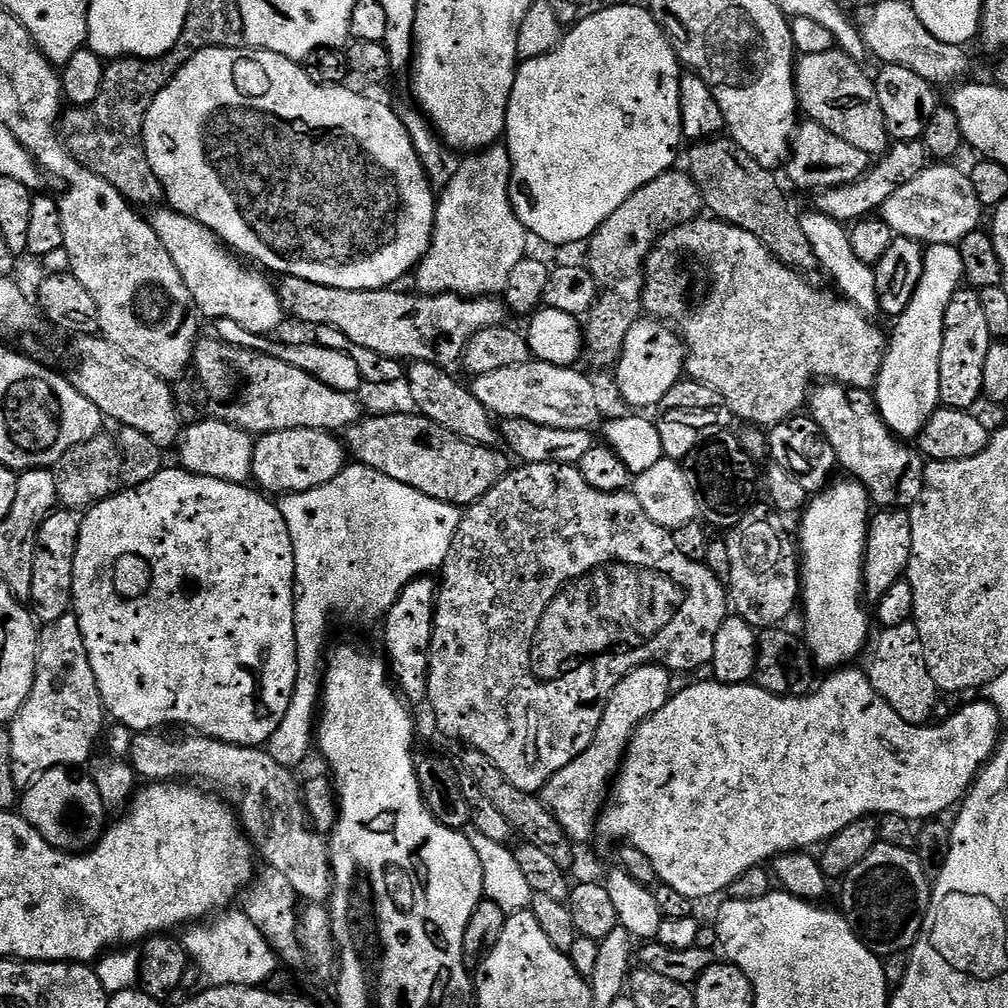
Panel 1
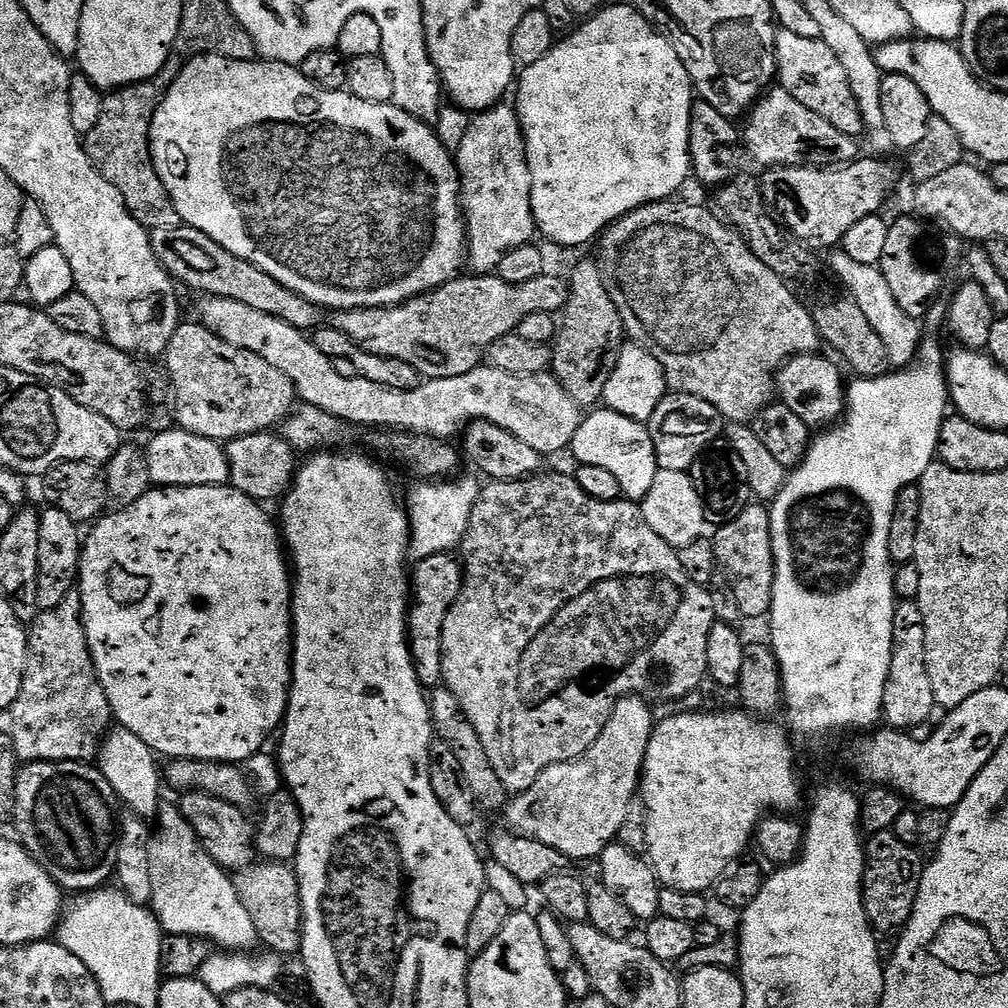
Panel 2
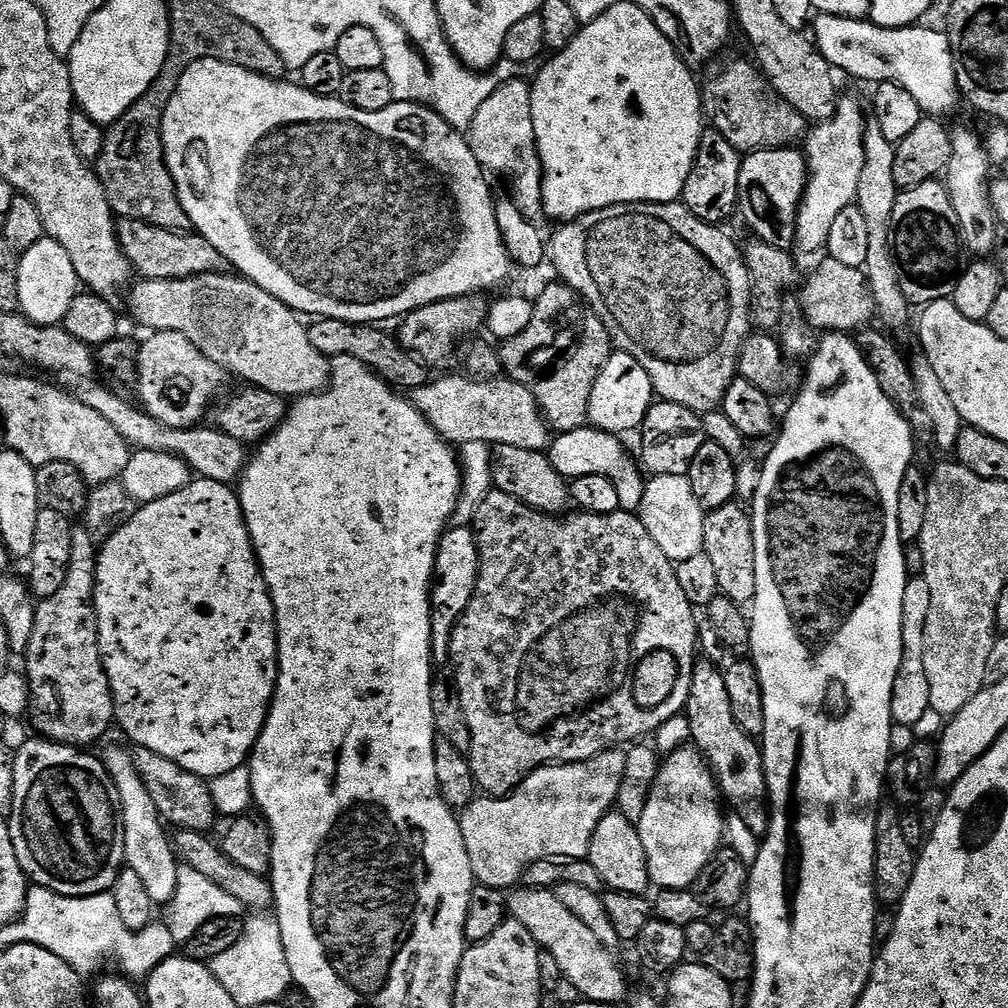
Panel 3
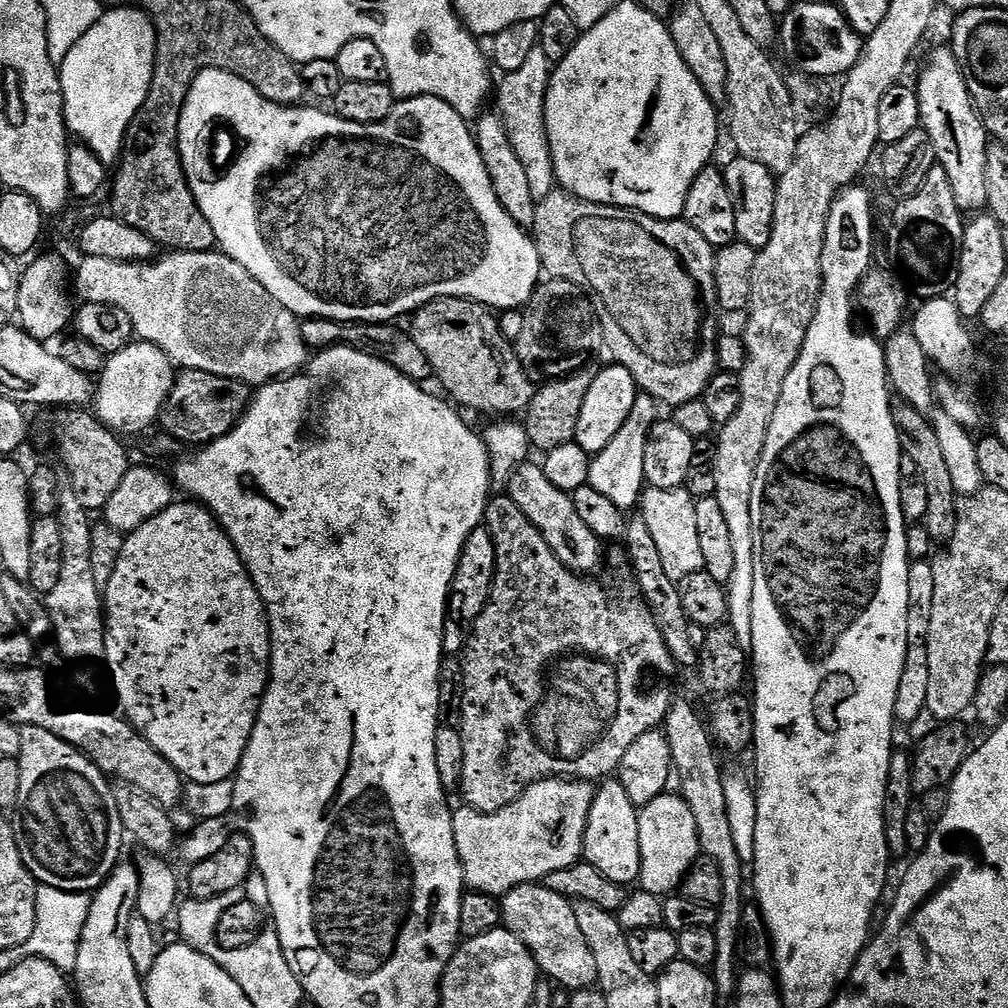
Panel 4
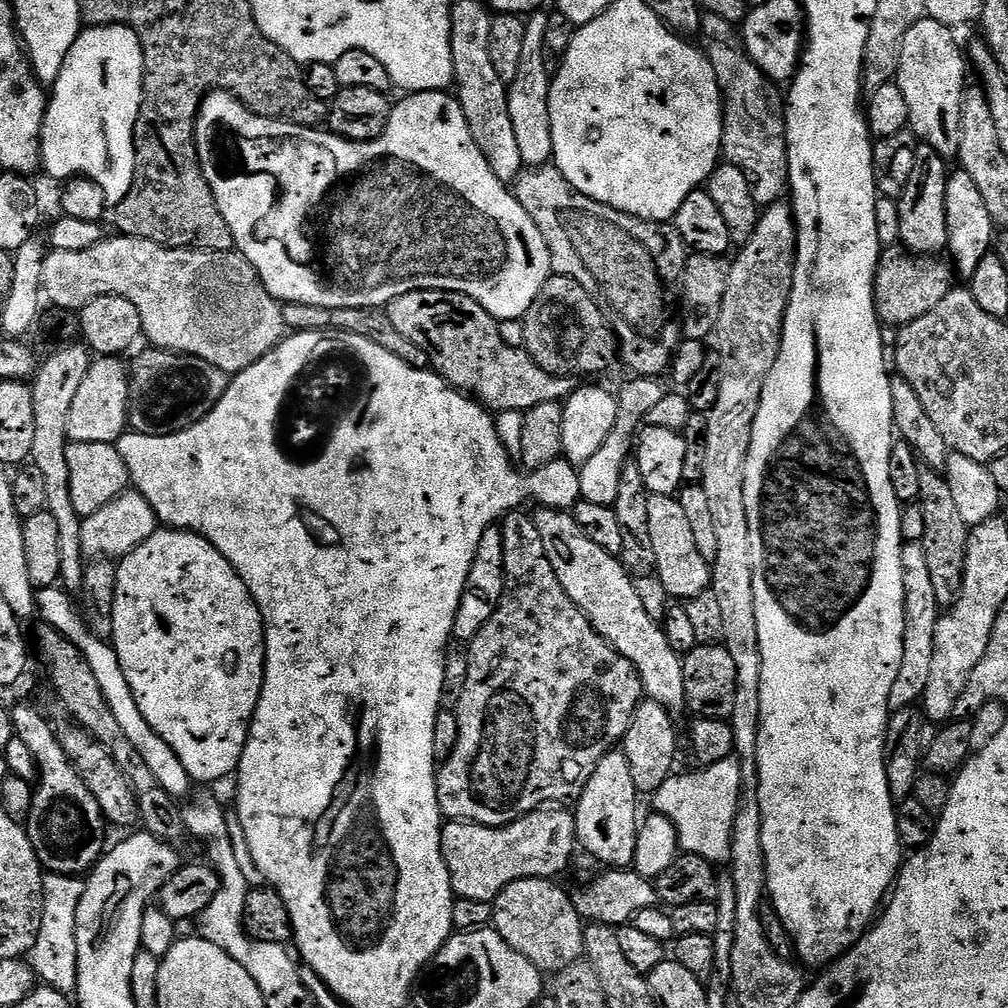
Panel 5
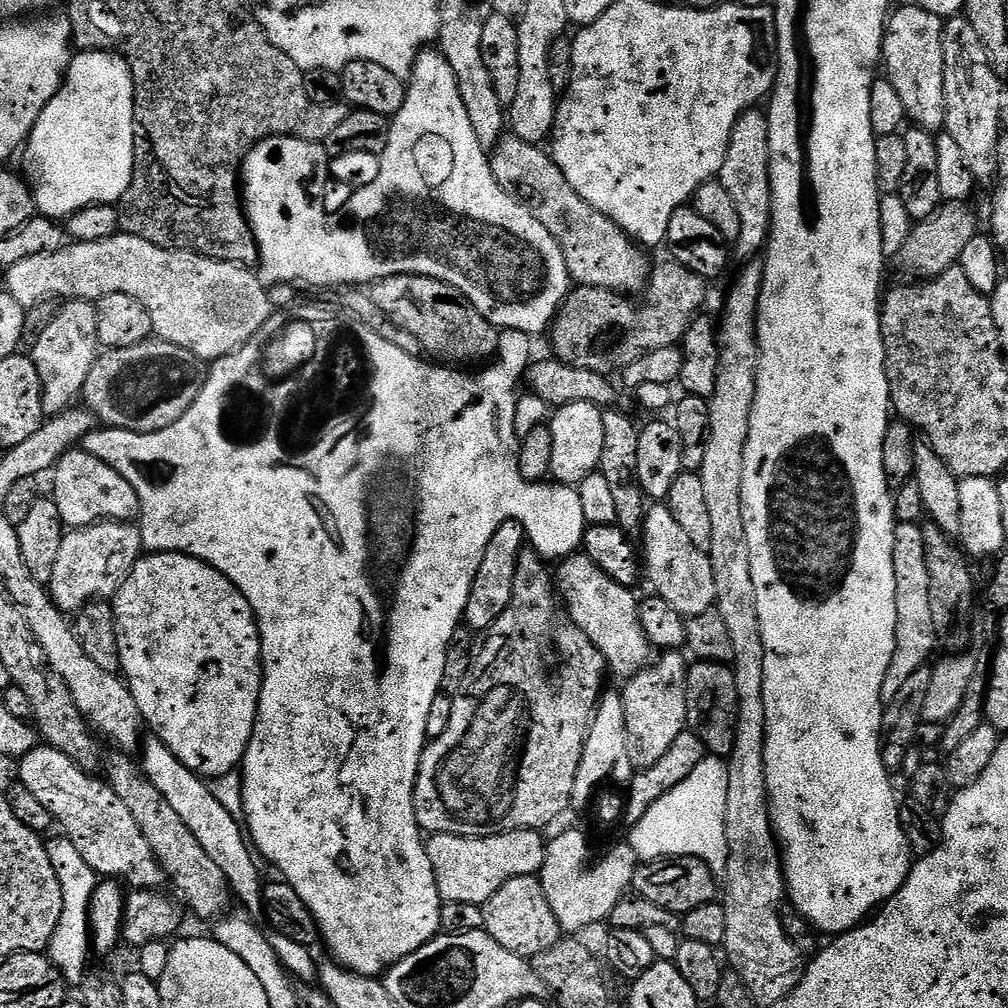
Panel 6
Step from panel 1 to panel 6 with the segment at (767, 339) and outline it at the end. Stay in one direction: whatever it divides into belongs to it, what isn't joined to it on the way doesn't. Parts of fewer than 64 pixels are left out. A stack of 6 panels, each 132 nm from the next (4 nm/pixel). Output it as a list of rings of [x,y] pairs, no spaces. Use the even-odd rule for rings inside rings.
[[[508,134],[491,149],[492,173],[508,195],[516,197],[525,208],[550,230],[566,258],[569,277],[586,288],[619,289],[620,280],[647,277],[650,263],[643,247],[627,236],[606,214],[594,210],[566,182],[562,170],[543,147],[522,142]]]

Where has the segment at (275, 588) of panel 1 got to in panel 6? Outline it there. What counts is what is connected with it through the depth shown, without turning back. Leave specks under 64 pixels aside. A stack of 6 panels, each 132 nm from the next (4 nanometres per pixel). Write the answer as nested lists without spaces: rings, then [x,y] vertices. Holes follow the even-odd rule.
[[[154,552],[141,555],[130,575],[116,591],[116,595],[111,597],[110,603],[116,619],[122,676],[128,689],[134,694],[134,702],[138,702],[141,721],[147,727],[148,724],[152,727],[149,728],[151,735],[157,736],[191,772],[195,772],[201,778],[215,778],[227,772],[237,771],[252,737],[260,705],[260,691],[264,685],[264,670],[260,663],[260,626],[256,622],[256,614],[250,602],[221,572],[214,570],[206,562],[181,552]]]

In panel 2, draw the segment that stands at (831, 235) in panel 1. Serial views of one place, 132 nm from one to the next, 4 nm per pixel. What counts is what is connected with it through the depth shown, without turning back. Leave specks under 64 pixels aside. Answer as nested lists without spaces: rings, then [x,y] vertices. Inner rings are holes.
[[[847,250],[833,251],[831,256],[832,272],[844,283],[843,291],[851,296],[854,302],[858,302],[863,316],[870,321],[870,326],[874,326],[876,333],[882,337],[889,365],[896,370],[908,367],[913,360],[917,359],[920,350],[921,321],[915,316],[906,314],[906,310],[902,310],[902,306],[898,306],[879,266],[858,262],[855,258],[850,258]]]

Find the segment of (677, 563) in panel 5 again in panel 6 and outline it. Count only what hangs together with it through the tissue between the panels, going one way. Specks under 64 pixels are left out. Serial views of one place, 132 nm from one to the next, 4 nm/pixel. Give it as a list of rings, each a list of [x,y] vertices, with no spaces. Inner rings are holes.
[[[653,503],[645,511],[643,536],[642,564],[643,567],[644,564],[648,567],[648,580],[656,587],[653,588],[655,595],[666,598],[666,602],[670,602],[670,606],[674,606],[674,610],[678,610],[686,618],[713,611],[716,587],[712,559],[709,558],[705,549],[694,546],[690,534],[686,534],[686,530],[678,526],[678,518],[674,518],[667,503]]]

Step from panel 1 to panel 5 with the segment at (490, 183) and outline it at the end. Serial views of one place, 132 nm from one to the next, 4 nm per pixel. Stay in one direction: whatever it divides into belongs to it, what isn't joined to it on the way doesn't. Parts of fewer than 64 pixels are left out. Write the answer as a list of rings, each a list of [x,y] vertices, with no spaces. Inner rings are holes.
[[[537,10],[527,17],[526,42],[522,42],[522,62],[518,66],[516,80],[508,90],[510,122],[514,122],[514,134],[522,162],[529,168],[543,168],[552,160],[552,131],[550,130],[550,68],[544,61],[544,48],[548,39],[548,16]]]

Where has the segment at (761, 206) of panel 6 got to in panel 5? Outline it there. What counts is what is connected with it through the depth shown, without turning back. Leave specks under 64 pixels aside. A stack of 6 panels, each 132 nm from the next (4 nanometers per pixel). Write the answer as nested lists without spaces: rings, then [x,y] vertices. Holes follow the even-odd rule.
[[[708,14],[702,20],[702,36],[705,36],[703,51],[720,83],[724,101],[724,133],[722,156],[725,161],[746,174],[752,183],[752,193],[757,204],[775,204],[788,188],[788,143],[784,121],[785,97],[777,85],[764,75],[749,56],[748,49],[733,21],[723,20]]]

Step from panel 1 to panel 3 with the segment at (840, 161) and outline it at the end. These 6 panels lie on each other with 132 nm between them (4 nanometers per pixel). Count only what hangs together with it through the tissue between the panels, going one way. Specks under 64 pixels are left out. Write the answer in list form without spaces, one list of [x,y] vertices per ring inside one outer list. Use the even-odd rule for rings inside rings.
[[[736,60],[728,64],[717,76],[712,76],[702,84],[702,107],[704,115],[710,121],[711,127],[730,142],[741,154],[759,152],[761,148],[787,148],[805,139],[809,131],[809,121],[794,106],[790,106],[780,96],[772,91],[769,83],[764,78],[763,72],[755,63],[747,64],[744,60]]]

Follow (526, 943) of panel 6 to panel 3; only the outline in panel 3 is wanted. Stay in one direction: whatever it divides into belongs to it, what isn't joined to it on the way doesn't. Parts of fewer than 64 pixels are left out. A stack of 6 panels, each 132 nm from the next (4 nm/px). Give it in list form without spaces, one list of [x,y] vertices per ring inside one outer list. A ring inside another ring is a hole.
[[[521,887],[508,896],[508,910],[511,919],[522,922],[522,926],[530,930],[534,942],[543,951],[554,954],[558,970],[562,970],[564,979],[574,983],[583,999],[608,1006],[618,1003],[627,994],[628,980],[616,961],[617,953],[602,946],[602,942],[594,938],[594,933],[586,930],[586,925],[578,922],[578,918],[574,918],[574,914],[570,914],[570,910],[566,910],[566,906],[558,902],[555,891]]]

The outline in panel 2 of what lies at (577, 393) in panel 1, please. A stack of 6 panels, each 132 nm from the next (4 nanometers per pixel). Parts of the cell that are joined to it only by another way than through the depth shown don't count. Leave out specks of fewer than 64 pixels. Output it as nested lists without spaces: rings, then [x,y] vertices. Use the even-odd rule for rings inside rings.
[[[205,295],[201,300],[204,301],[200,304],[199,323],[226,342],[278,366],[290,378],[303,403],[318,406],[318,410],[326,410],[326,414],[334,414],[350,425],[365,424],[368,430],[405,430],[452,438],[469,422],[485,420],[502,426],[502,430],[510,430],[514,438],[522,438],[522,442],[542,454],[560,452],[563,448],[565,451],[574,434],[578,434],[582,409],[548,372],[515,376],[481,366],[470,370],[470,374],[458,374],[458,378],[425,379],[414,390],[394,390],[394,386],[378,386],[378,382],[366,382],[361,376],[338,374],[332,359],[322,354],[301,329],[282,322],[282,318],[264,314],[262,310],[250,310],[242,302],[221,296]]]

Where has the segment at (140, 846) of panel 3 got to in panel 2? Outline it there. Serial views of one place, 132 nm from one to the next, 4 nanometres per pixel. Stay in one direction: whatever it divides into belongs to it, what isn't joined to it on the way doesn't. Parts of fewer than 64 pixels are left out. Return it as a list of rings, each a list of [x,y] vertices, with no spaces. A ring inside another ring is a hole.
[[[115,725],[105,733],[97,752],[96,765],[101,774],[111,784],[117,799],[129,807],[128,810],[141,819],[155,819],[157,808],[161,802],[160,784],[162,788],[162,774],[158,772],[157,757],[133,731]]]

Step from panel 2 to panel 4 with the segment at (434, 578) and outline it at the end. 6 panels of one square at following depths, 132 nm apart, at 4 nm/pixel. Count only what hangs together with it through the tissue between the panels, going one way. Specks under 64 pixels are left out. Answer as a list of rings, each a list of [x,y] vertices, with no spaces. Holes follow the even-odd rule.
[[[487,526],[475,528],[470,534],[470,538],[466,538],[466,546],[458,558],[454,582],[448,595],[448,609],[442,634],[445,656],[460,656],[468,647],[468,635],[472,633],[474,622],[478,622],[482,610],[488,605],[495,573],[496,547],[494,546],[494,538]]]

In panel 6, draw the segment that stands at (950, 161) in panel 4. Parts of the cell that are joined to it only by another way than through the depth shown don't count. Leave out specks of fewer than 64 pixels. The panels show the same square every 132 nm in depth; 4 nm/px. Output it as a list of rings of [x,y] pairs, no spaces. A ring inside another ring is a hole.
[[[910,2],[889,15],[884,25],[882,72],[898,90],[902,106],[906,106],[908,120],[915,127],[936,134],[944,128],[946,94],[944,93],[944,47],[942,34],[945,21]]]

